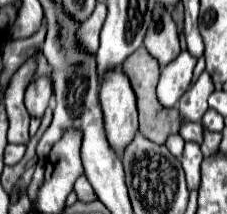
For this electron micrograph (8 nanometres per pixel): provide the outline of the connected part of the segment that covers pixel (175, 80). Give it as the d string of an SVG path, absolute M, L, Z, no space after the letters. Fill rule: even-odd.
M181 51L181 55L161 71L157 99L163 107L175 107L181 95L189 89L195 63L197 61L187 51Z

